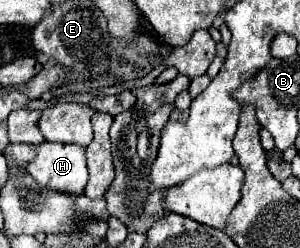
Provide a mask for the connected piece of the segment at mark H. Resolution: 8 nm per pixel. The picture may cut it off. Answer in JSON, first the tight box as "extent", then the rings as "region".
{"extent":[27,142,87,196],"region":[[[43,142],[37,146],[37,158],[27,164],[27,172],[39,186],[47,186],[67,196],[79,196],[87,184],[85,148]]]}

